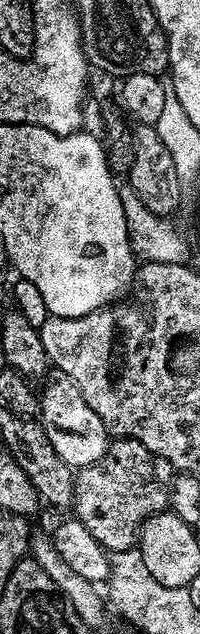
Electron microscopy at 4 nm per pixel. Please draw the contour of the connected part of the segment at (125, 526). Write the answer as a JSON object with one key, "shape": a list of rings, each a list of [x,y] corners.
{"shape":[[[115,438],[110,444],[110,448],[92,465],[81,468],[74,477],[74,502],[73,508],[76,517],[100,541],[100,545],[107,551],[126,551],[133,548],[139,542],[140,532],[143,523],[152,515],[157,515],[159,511],[165,511],[170,506],[170,487],[174,483],[176,472],[174,466],[167,459],[152,453],[140,441],[135,439]]]}

